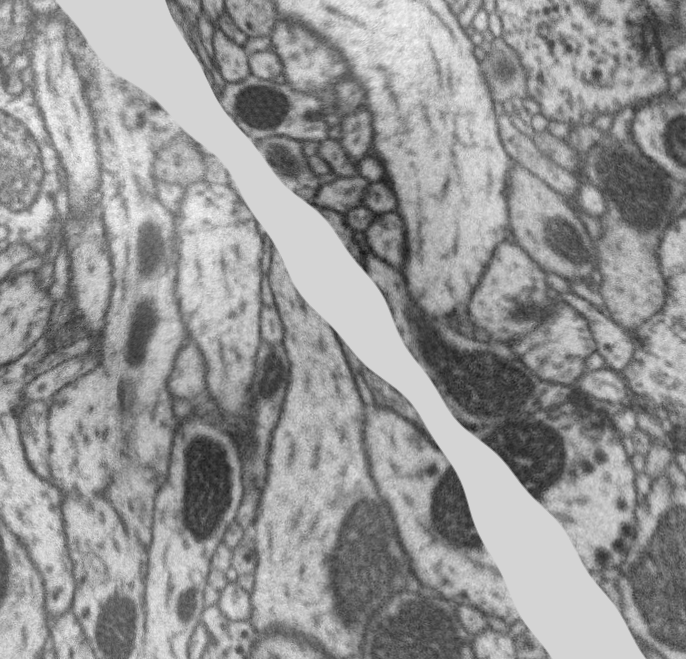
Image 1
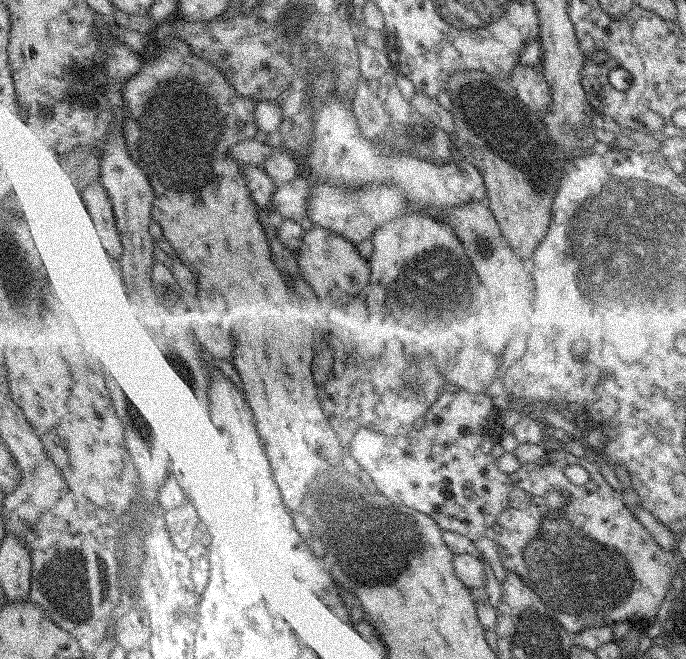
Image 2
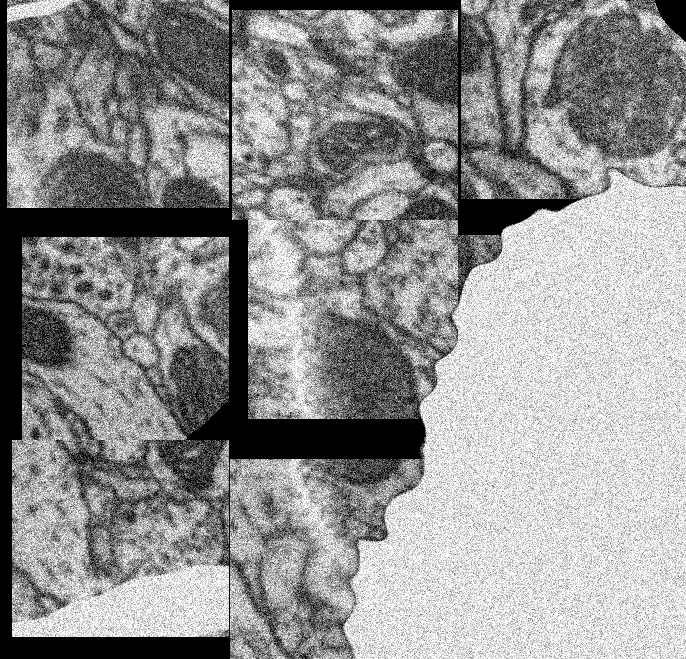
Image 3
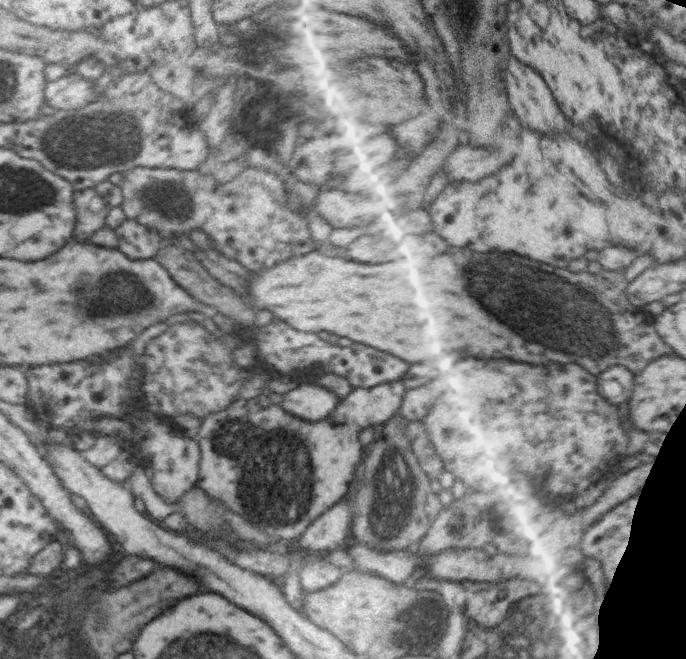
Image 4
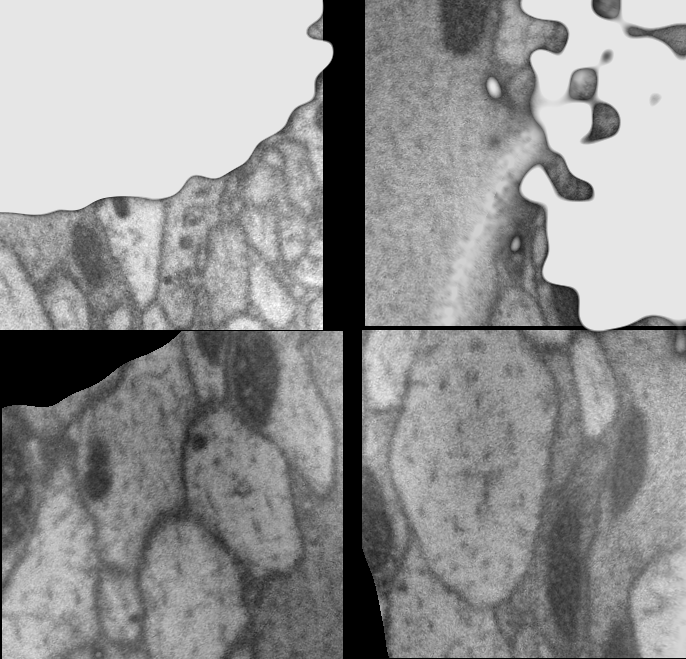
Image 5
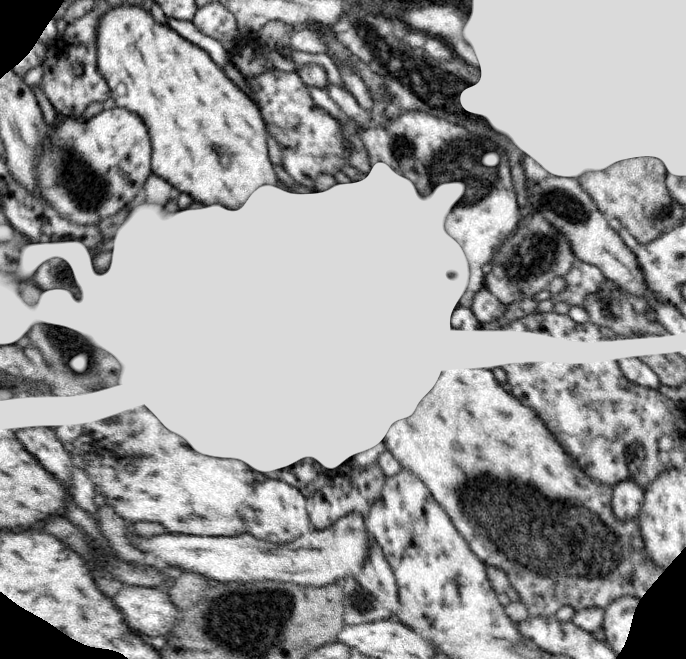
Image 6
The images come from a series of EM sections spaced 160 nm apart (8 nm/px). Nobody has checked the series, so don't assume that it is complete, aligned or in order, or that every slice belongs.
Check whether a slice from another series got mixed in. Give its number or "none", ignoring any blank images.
5

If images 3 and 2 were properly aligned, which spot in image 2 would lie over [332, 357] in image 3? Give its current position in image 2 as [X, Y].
[163, 89]

